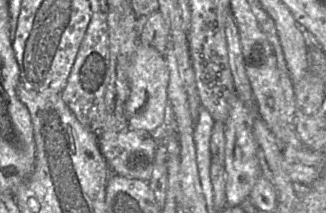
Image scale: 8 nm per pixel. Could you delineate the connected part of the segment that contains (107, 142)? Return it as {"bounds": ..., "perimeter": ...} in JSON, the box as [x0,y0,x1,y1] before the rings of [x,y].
{"bounds":[99,130,159,182],"perimeter":[[[144,130],[99,134],[99,149],[112,170],[128,178],[149,182],[153,175],[159,141]]]}

